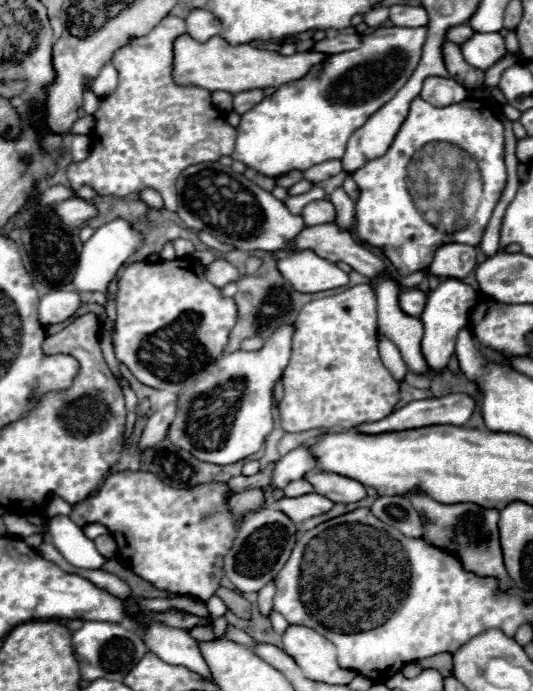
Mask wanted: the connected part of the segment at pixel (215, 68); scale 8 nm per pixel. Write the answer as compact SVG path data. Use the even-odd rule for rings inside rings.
M187 34L175 38L173 52L175 52L175 68L173 68L175 84L197 86L209 92L223 90L229 94L237 94L251 88L269 88L269 86L279 88L289 80L303 78L311 66L319 64L325 58L325 54L319 52L297 52L293 56L281 56L277 52L261 50L251 44L233 46L227 44L221 36L213 36L211 40L207 40L207 44L199 44L197 40L191 40L191 36Z

